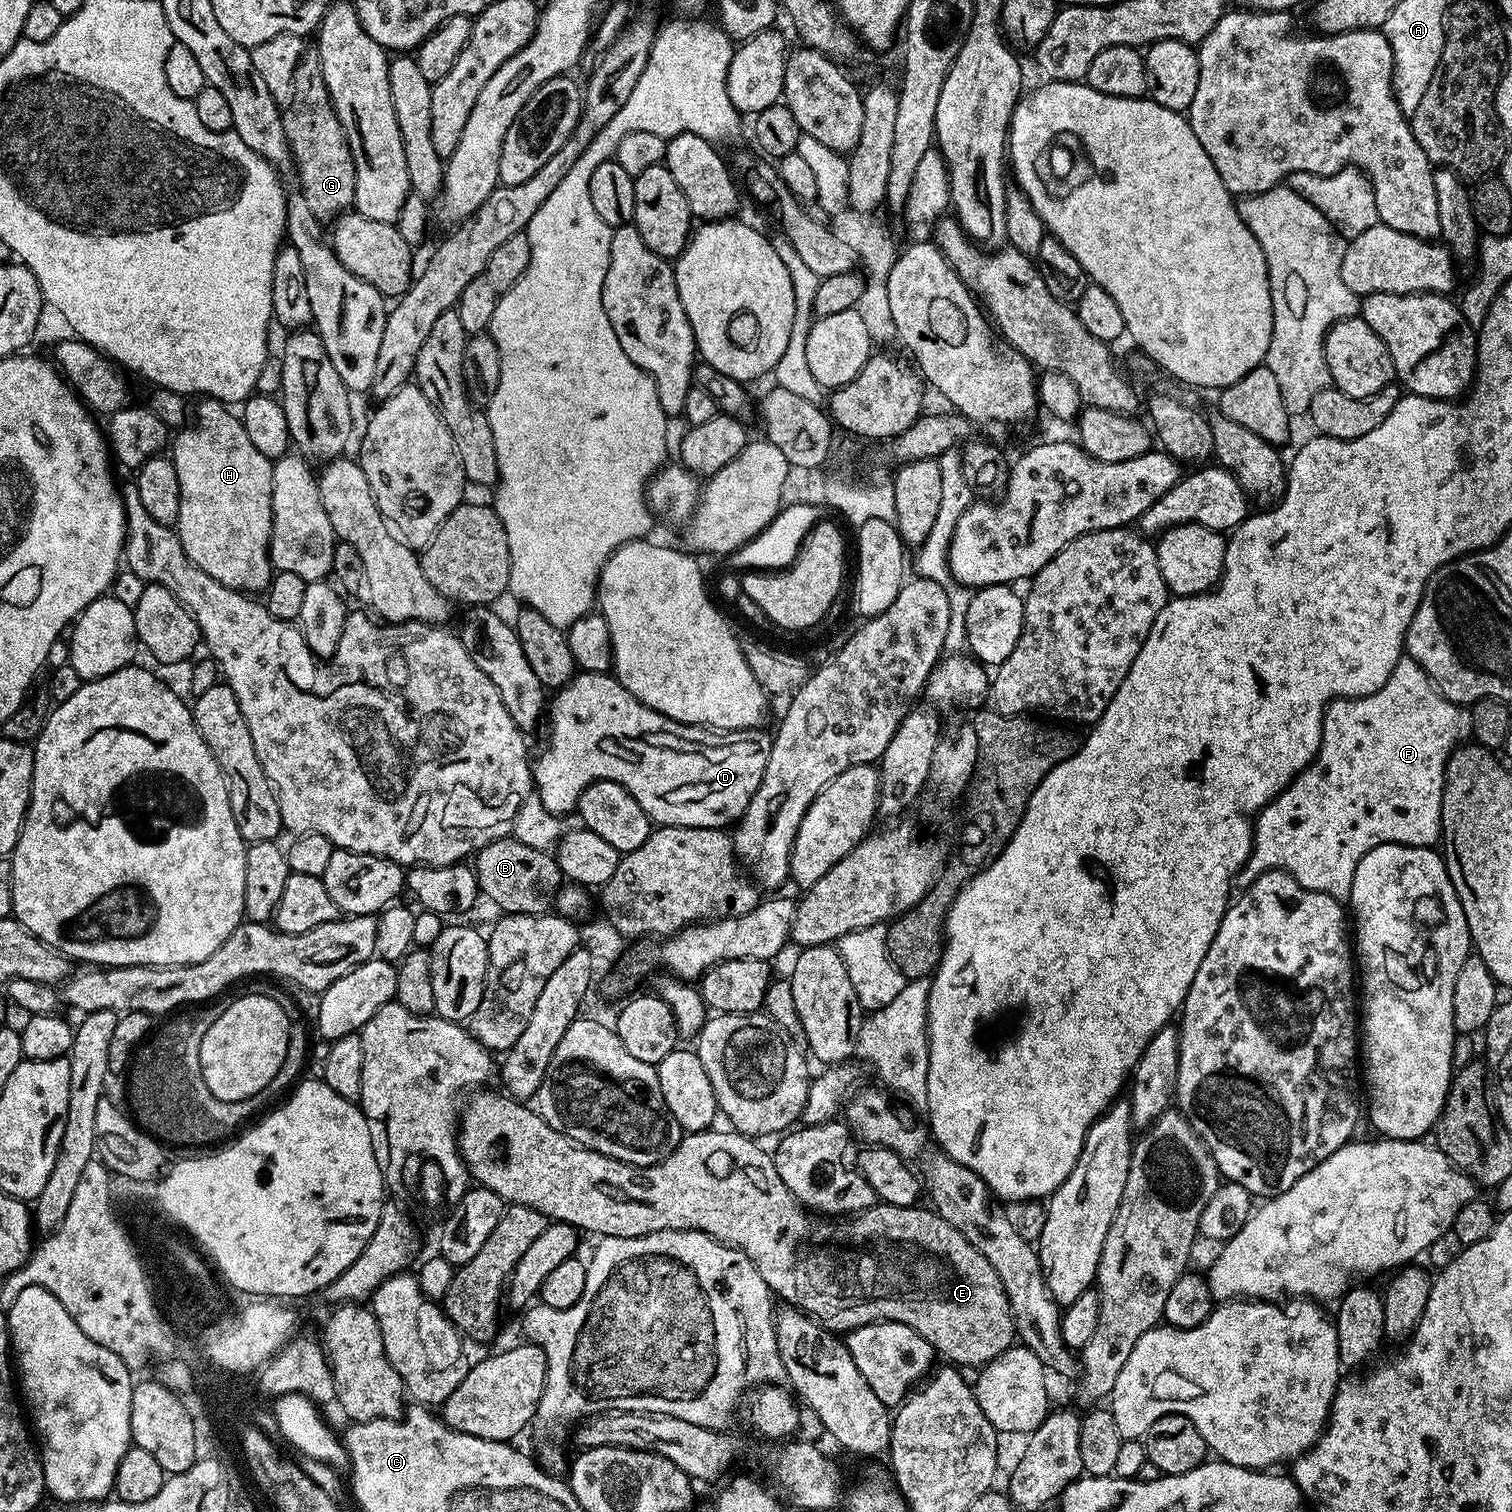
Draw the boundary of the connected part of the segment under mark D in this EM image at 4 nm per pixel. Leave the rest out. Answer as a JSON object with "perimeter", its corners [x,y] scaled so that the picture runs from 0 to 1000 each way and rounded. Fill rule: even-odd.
{"perimeter":[[[382,444],[372,455],[367,456],[366,460],[368,461],[366,463],[364,461],[364,465],[361,468],[361,476],[365,478],[362,481],[362,493],[358,496],[357,501],[355,503],[354,501],[352,505],[353,524],[358,526],[358,532],[364,537],[368,538],[378,538],[380,535],[385,522],[388,522],[388,520],[390,520],[393,516],[403,516],[403,517],[411,519],[421,528],[422,533],[425,533],[425,536],[429,539],[429,542],[431,543],[432,546],[443,548],[478,548],[479,546],[489,542],[489,539],[493,536],[496,528],[501,522],[501,520],[504,517],[504,512],[507,509],[507,504],[509,501],[509,493],[511,493],[511,487],[509,485],[505,485],[506,482],[505,481],[493,481],[488,484],[479,484],[477,486],[476,483],[468,480],[452,479],[448,476],[444,476],[437,471],[433,470],[430,467],[427,467],[422,462],[419,462],[419,459],[417,459],[417,456],[412,455],[407,446],[402,444]]]}

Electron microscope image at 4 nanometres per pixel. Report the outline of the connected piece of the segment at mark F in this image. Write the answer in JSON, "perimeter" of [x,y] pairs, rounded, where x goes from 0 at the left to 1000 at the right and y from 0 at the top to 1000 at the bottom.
{"perimeter":[[[931,433],[926,435],[922,440],[919,448],[917,448],[917,454],[914,454],[909,459],[905,460],[896,460],[881,464],[876,470],[876,479],[874,480],[874,488],[873,495],[868,503],[868,506],[863,511],[857,513],[852,521],[847,522],[843,529],[841,529],[837,534],[831,538],[828,549],[828,563],[825,566],[822,574],[819,577],[821,585],[825,586],[835,577],[846,575],[852,577],[862,587],[866,587],[870,590],[874,590],[878,593],[882,593],[883,595],[889,597],[894,592],[894,584],[896,583],[896,575],[898,575],[898,570],[915,558],[929,558],[933,561],[943,561],[953,555],[952,539],[954,538],[954,525],[955,524],[955,511],[958,509],[958,503],[960,501],[960,497],[964,494],[967,488],[972,484],[972,476],[969,469],[966,466],[959,464],[950,456],[950,453],[938,440],[938,438],[933,437]]]}

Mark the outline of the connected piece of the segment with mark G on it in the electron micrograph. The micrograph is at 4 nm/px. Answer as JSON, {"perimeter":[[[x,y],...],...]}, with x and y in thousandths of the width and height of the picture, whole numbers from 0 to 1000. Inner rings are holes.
{"perimeter":[[[202,34],[201,37],[197,41],[194,46],[194,54],[193,55],[193,67],[187,72],[187,80],[189,94],[193,101],[194,116],[198,118],[197,126],[202,130],[202,134],[208,144],[212,147],[222,146],[222,144],[231,140],[235,136],[234,126],[235,118],[234,118],[234,107],[229,94],[229,89],[224,81],[224,77],[221,75],[220,66],[216,60],[216,52],[213,52],[213,44],[211,36],[208,34]]]}

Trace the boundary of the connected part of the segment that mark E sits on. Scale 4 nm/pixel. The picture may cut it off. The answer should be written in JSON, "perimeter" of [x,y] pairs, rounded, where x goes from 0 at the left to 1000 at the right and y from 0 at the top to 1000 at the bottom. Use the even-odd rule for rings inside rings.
{"perimeter":[[[315,721],[312,723],[310,731],[306,731],[306,735],[303,738],[303,761],[304,765],[307,767],[307,770],[310,772],[310,778],[317,785],[323,786],[327,790],[329,790],[336,796],[345,796],[351,798],[356,800],[363,808],[369,810],[376,810],[380,813],[386,815],[395,815],[395,818],[408,817],[409,819],[422,819],[431,815],[466,815],[471,817],[473,820],[476,820],[479,823],[482,823],[483,825],[487,825],[496,835],[499,835],[499,840],[504,843],[504,848],[514,858],[519,859],[519,863],[528,865],[532,870],[536,870],[538,873],[542,874],[547,880],[551,882],[560,882],[566,878],[569,878],[573,876],[580,876],[584,873],[589,874],[597,874],[602,877],[612,888],[615,888],[617,895],[625,897],[625,900],[630,903],[636,903],[638,902],[644,906],[653,902],[655,899],[660,898],[667,892],[669,892],[673,886],[672,875],[669,873],[668,861],[665,858],[665,853],[657,843],[657,837],[652,835],[652,832],[646,825],[642,824],[626,806],[623,806],[616,798],[604,798],[591,798],[581,795],[577,799],[573,799],[569,802],[565,802],[563,804],[558,806],[543,806],[538,803],[532,797],[527,795],[525,790],[517,782],[517,779],[513,773],[513,768],[511,763],[505,759],[505,756],[501,755],[498,752],[493,751],[491,749],[481,747],[481,749],[474,749],[474,747],[466,747],[465,749],[456,749],[450,753],[450,757],[438,769],[431,770],[429,772],[423,772],[421,770],[415,770],[411,767],[403,766],[397,762],[394,762],[390,759],[386,759],[384,757],[381,757],[376,751],[366,747],[357,739],[356,735],[349,733],[349,729],[345,729],[335,724],[328,722],[320,722],[323,721]]]}

